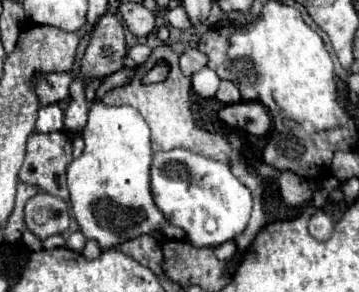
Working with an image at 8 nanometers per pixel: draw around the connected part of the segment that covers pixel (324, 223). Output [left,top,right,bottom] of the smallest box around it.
[309,210,333,240]

